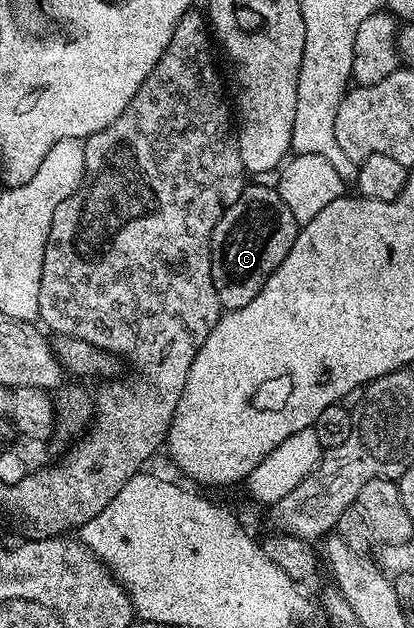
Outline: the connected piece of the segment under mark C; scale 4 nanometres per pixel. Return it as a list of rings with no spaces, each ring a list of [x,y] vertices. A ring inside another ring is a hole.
[[[247,185],[245,192],[220,216],[210,241],[212,284],[223,311],[244,308],[268,284],[272,272],[284,264],[284,256],[292,252],[300,223],[284,204],[277,189]]]

